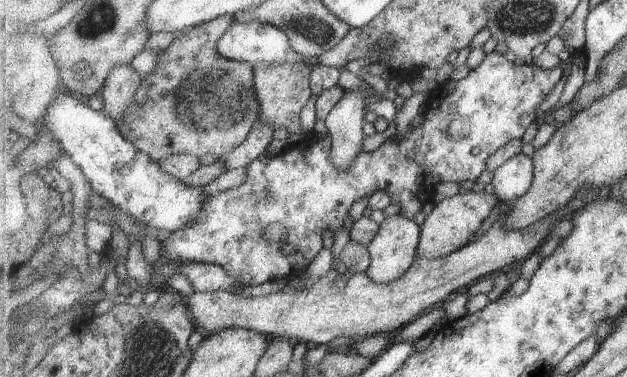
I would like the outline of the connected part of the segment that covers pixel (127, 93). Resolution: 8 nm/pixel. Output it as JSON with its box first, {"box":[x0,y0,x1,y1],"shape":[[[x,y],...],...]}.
{"box":[101,64,143,121],"shape":[[[120,64],[114,67],[106,79],[105,87],[101,94],[103,108],[101,111],[118,121],[120,116],[126,114],[130,104],[134,101],[134,96],[143,77],[132,64]]]}

